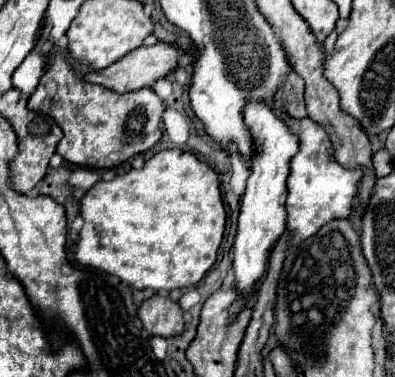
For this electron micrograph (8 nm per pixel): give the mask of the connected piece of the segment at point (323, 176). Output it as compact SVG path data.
M282 116L294 134L300 138L300 150L290 162L290 178L288 178L288 228L292 232L292 244L310 238L316 234L326 222L334 218L348 218L352 214L354 198L358 194L358 182L364 176L362 168L344 168L334 158L334 146L326 133L326 128L310 118L292 120Z

